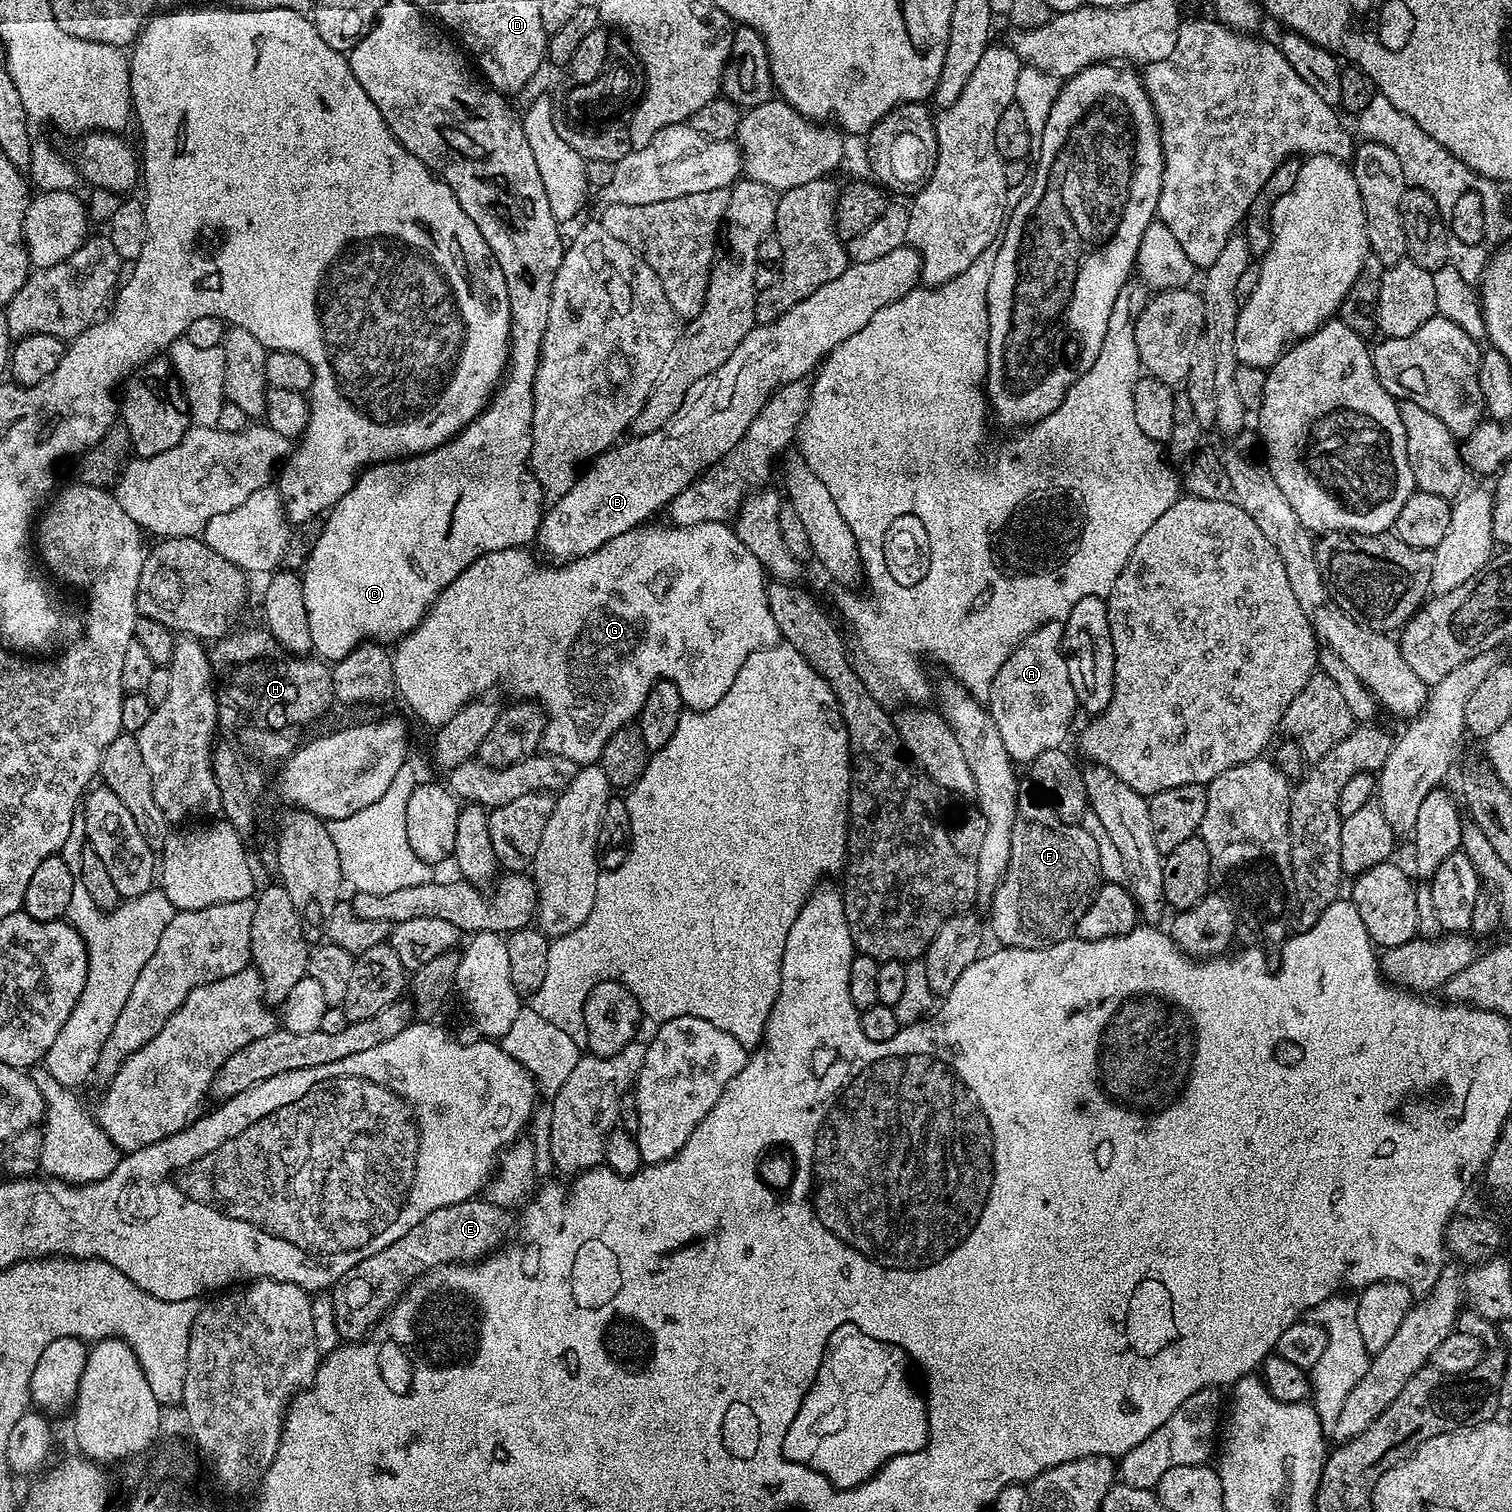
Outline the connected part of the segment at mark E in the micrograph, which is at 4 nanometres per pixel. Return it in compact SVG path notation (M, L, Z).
M480 1199L454 1202L454 1206L442 1206L442 1210L426 1214L426 1218L422 1218L418 1226L406 1230L398 1242L390 1242L386 1250L378 1250L378 1254L362 1258L358 1266L342 1274L342 1278L330 1289L334 1302L334 1322L341 1341L359 1342L365 1339L396 1305L408 1285L423 1272L443 1264L467 1264L483 1260L509 1239L513 1213L495 1199Z

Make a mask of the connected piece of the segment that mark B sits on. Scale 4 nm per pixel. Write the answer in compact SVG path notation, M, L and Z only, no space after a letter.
M905 246L890 250L890 254L874 262L852 264L842 270L838 278L826 282L826 286L818 286L818 290L814 290L810 298L802 298L798 306L786 310L786 314L782 314L774 322L753 326L750 334L746 334L746 338L738 342L738 350L734 350L734 354L730 354L730 358L726 358L726 362L722 362L718 370L706 374L706 378L690 386L682 406L678 406L674 418L670 418L666 426L641 436L633 435L632 440L625 439L609 448L591 461L587 471L577 479L574 486L570 486L570 490L566 490L566 494L551 501L552 508L550 504L540 518L537 545L540 544L546 553L556 558L555 561L567 562L593 553L606 542L618 538L618 534L626 534L630 529L651 521L655 517L652 515L659 508L667 509L672 499L682 494L682 490L695 482L697 476L703 476L713 464L717 464L724 459L725 454L734 450L738 438L746 434L750 422L758 418L762 406L766 406L768 399L783 384L804 380L808 371L811 373L828 353L846 342L846 338L858 334L858 330L862 330L862 326L866 326L866 322L870 322L870 318L874 318L878 310L882 310L890 302L900 300L920 283L920 253L911 246Z

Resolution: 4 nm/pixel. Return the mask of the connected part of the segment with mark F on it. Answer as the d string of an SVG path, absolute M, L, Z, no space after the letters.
M1028 790L1020 793L1014 830L1010 834L1010 862L990 901L991 935L992 932L996 935L997 945L1006 948L1048 948L1051 944L1069 939L1075 933L1078 918L1082 918L1092 895L1102 883L1098 846L1092 833L1080 824L1067 824L1057 816L1051 803L1036 796L1031 796Z

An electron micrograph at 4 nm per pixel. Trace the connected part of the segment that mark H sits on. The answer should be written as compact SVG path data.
M260 626L246 632L235 632L215 641L210 648L214 683L225 705L228 703L232 708L241 708L246 715L256 719L253 721L257 725L280 730L288 726L284 724L312 724L315 720L322 719L331 710L332 704L337 703L332 670L323 659L313 658L311 655L295 656Z

